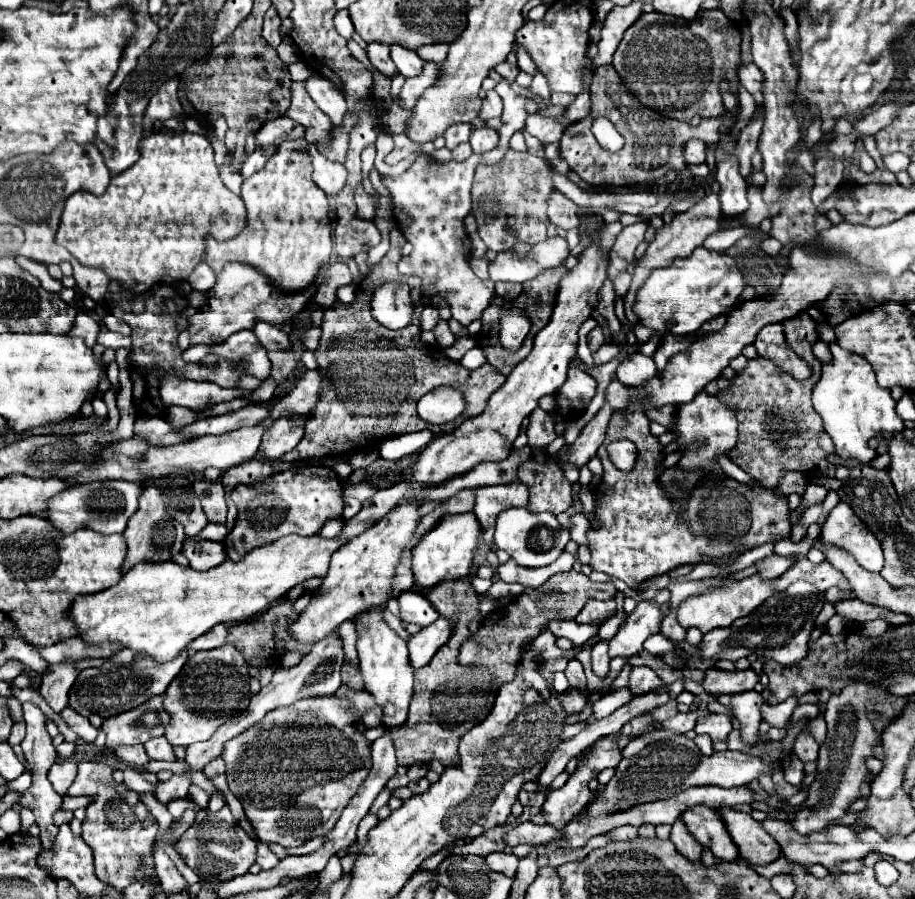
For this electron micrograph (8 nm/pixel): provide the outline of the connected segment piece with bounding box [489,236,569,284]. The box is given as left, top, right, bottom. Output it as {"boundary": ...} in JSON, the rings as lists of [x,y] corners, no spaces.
{"boundary":[[[561,236],[547,238],[545,242],[535,244],[525,256],[511,250],[503,252],[503,258],[497,256],[489,262],[489,276],[493,282],[527,282],[533,280],[541,270],[555,268],[563,264],[569,256],[567,240]]]}

